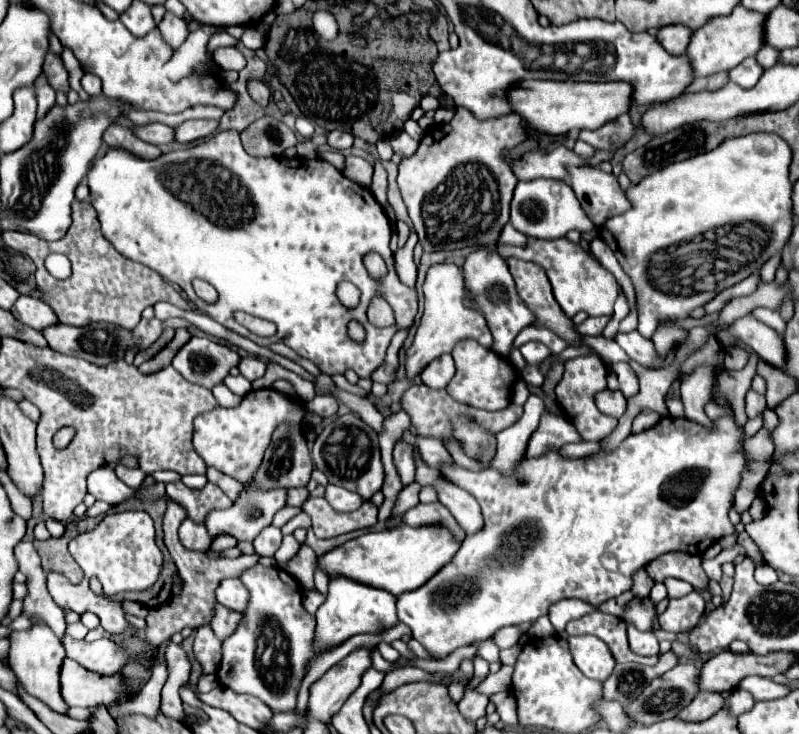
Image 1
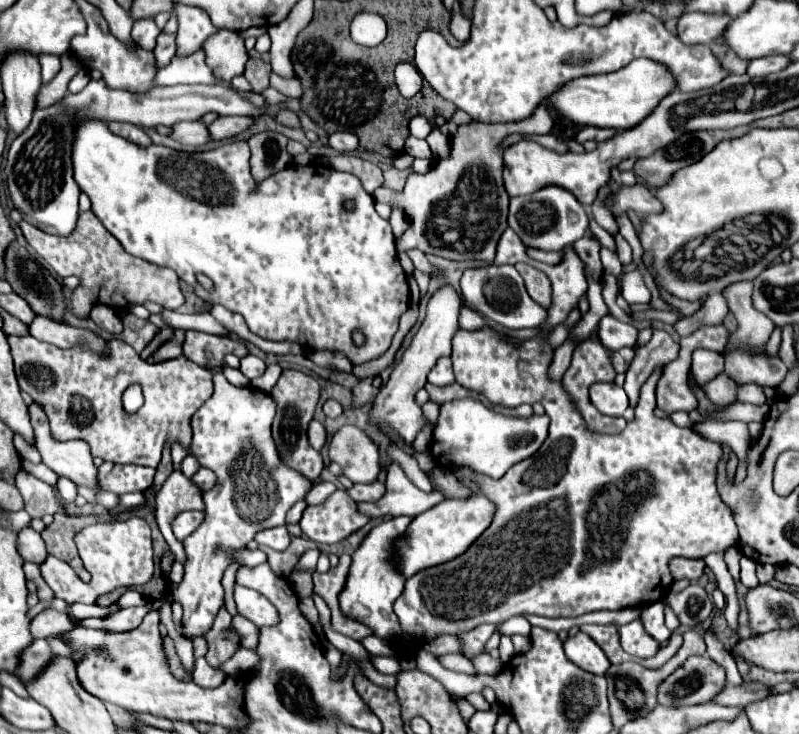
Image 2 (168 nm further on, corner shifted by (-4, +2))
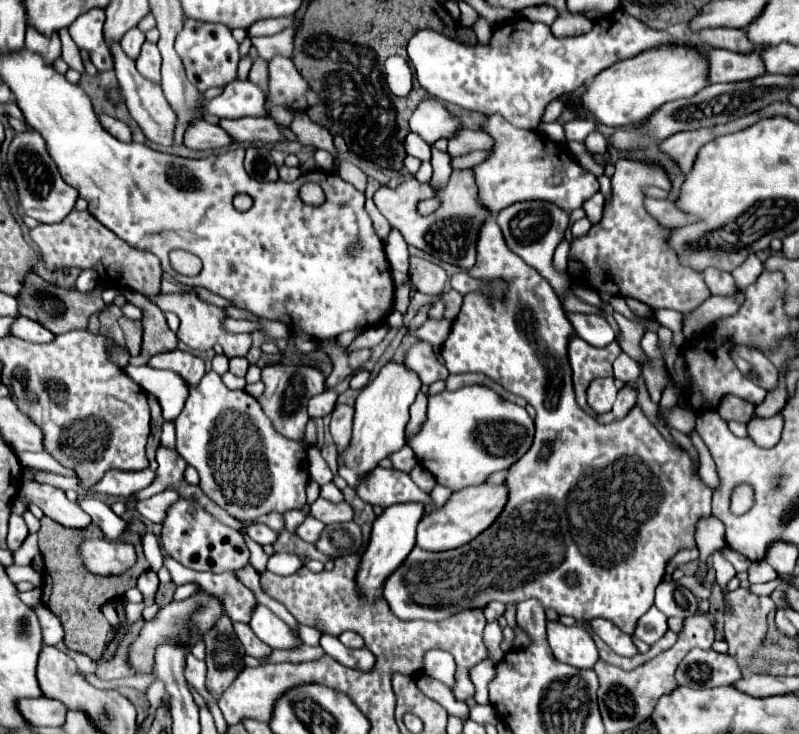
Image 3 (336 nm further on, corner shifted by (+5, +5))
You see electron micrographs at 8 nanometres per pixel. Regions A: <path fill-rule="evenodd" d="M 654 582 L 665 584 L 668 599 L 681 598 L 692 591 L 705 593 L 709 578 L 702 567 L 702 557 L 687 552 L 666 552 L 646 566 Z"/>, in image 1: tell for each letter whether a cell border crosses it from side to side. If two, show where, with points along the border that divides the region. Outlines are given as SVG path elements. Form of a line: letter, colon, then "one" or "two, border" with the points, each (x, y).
A: two, border (663, 582), (667, 576), (677, 577), (686, 581), (695, 590)

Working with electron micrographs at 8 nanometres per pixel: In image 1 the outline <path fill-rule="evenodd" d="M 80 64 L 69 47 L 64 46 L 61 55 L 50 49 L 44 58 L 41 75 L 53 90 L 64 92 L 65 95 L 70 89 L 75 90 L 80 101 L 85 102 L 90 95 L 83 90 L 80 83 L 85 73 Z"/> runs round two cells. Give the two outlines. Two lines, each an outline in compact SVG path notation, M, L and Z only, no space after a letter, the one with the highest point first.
M67 46L63 47L61 58L65 64L65 68L67 68L67 72L69 72L70 89L77 92L80 101L85 102L86 100L89 100L90 95L83 90L80 83L85 71L82 69L79 60L77 60L75 54L73 54L73 51Z
M51 49L44 58L41 75L53 90L64 92L65 95L69 93L69 72L65 68L61 55L55 54Z

